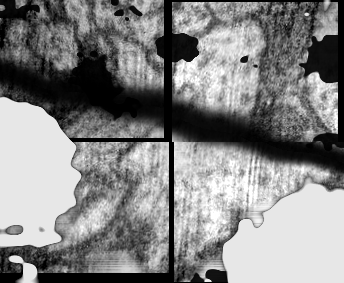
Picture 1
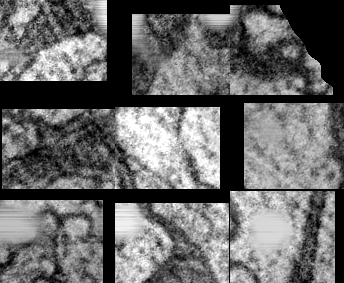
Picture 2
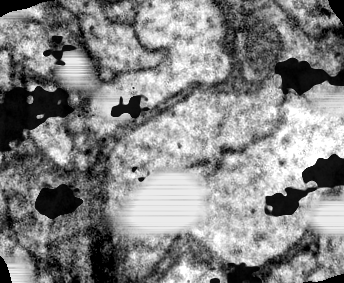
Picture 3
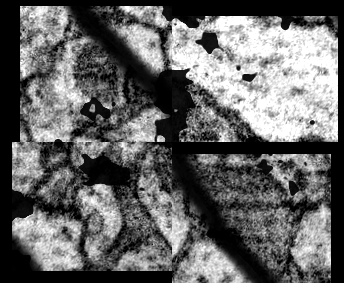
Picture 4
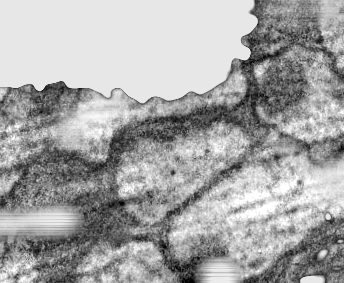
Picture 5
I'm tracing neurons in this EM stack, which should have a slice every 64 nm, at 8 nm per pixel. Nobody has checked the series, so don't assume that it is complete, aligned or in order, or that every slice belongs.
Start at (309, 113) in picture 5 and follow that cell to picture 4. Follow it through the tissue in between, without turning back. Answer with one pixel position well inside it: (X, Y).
(86, 81)

